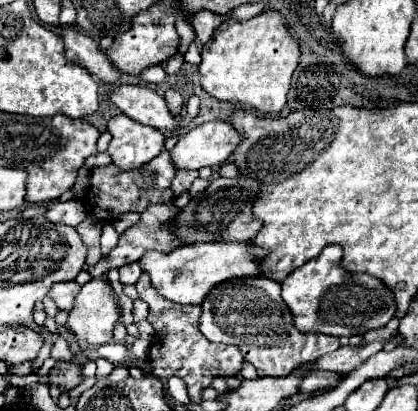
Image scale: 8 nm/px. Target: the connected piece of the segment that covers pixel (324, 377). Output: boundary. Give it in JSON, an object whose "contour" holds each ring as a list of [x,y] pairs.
{"contour":[[[307,371],[307,375],[303,375],[303,381],[299,385],[299,393],[315,393],[321,389],[331,389],[337,385],[337,373],[329,373],[329,371]]]}

